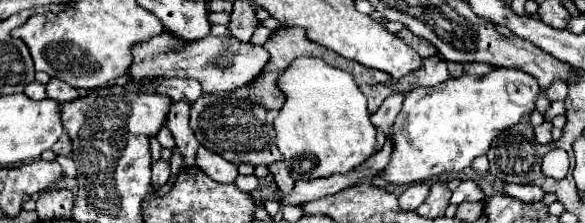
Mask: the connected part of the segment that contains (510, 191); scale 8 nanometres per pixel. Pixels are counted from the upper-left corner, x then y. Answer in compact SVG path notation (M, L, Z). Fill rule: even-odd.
M506 183L504 185L504 193L508 197L520 199L524 203L532 203L532 201L542 201L542 197L546 195L546 191L538 185L516 185L516 183Z

